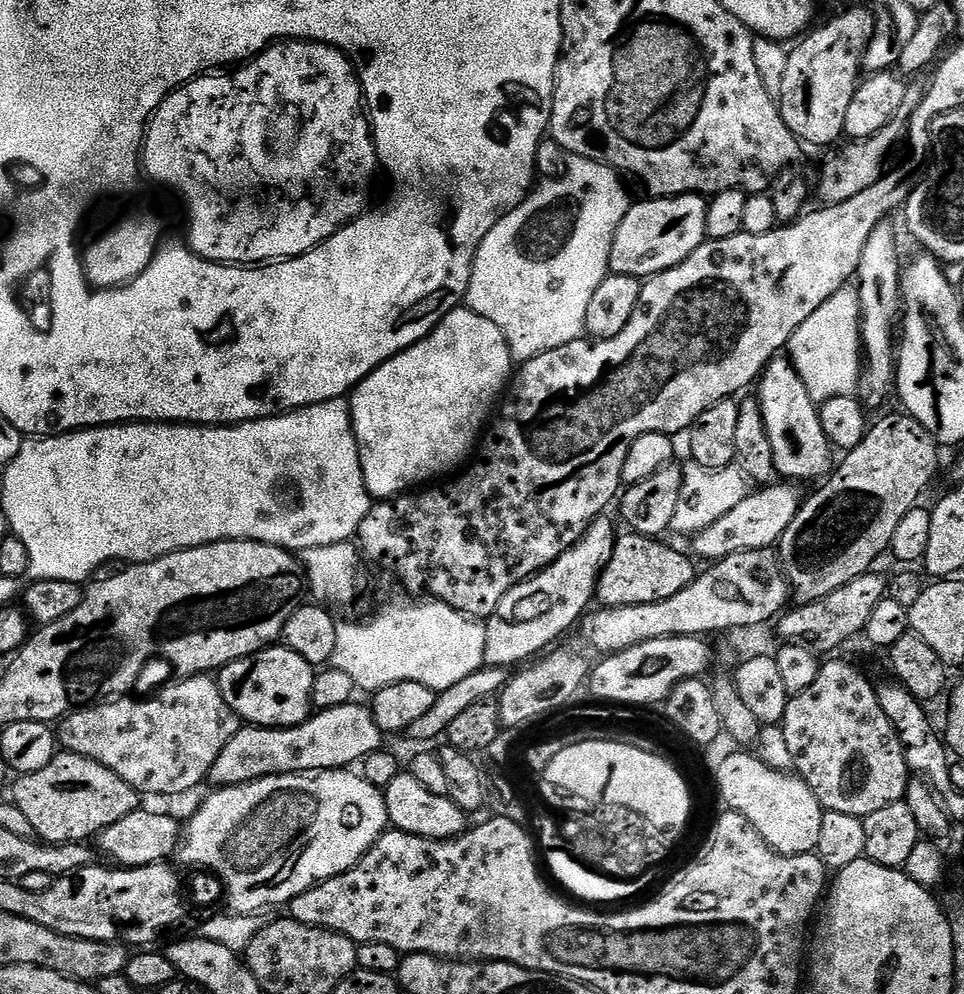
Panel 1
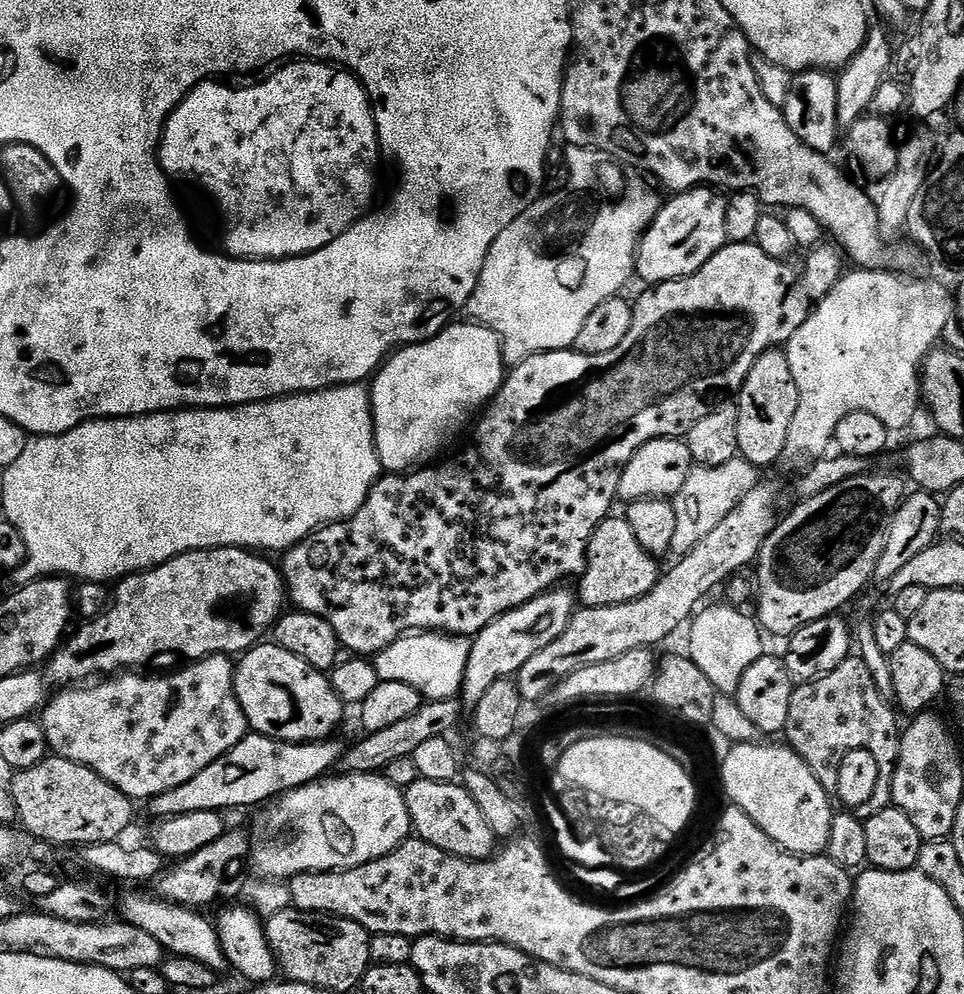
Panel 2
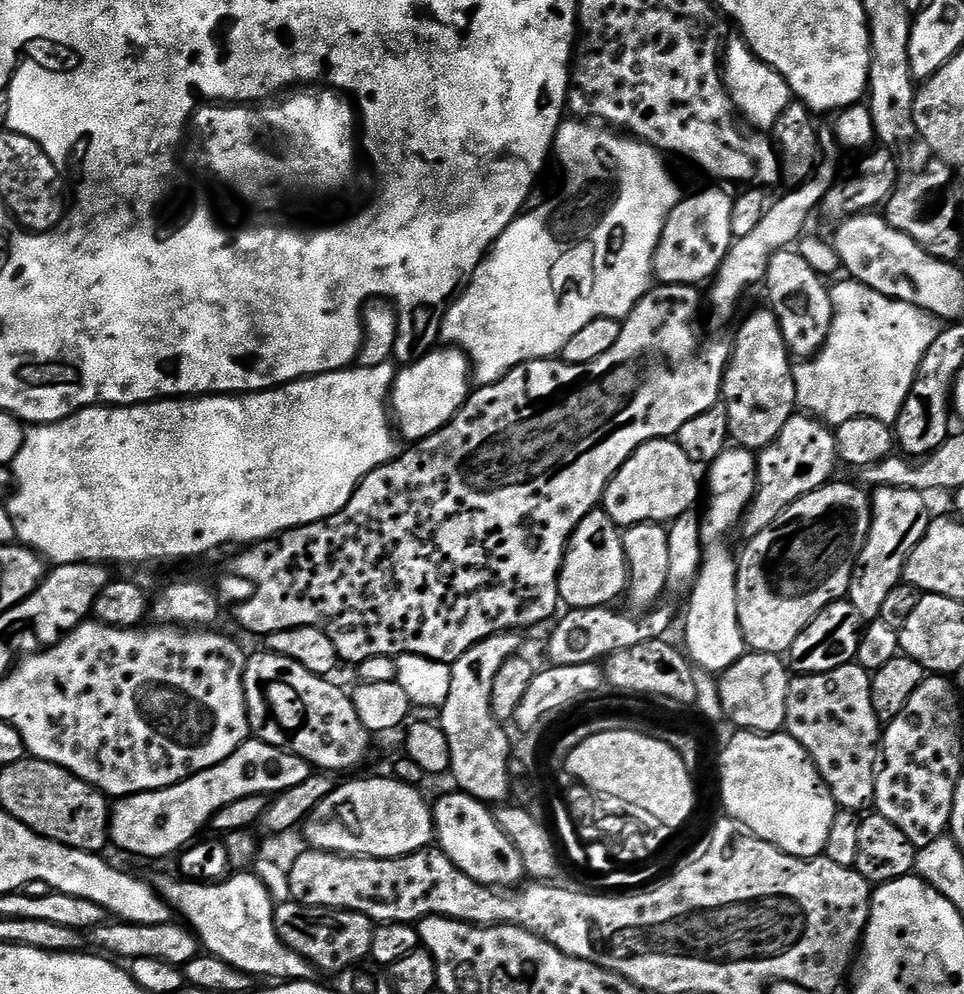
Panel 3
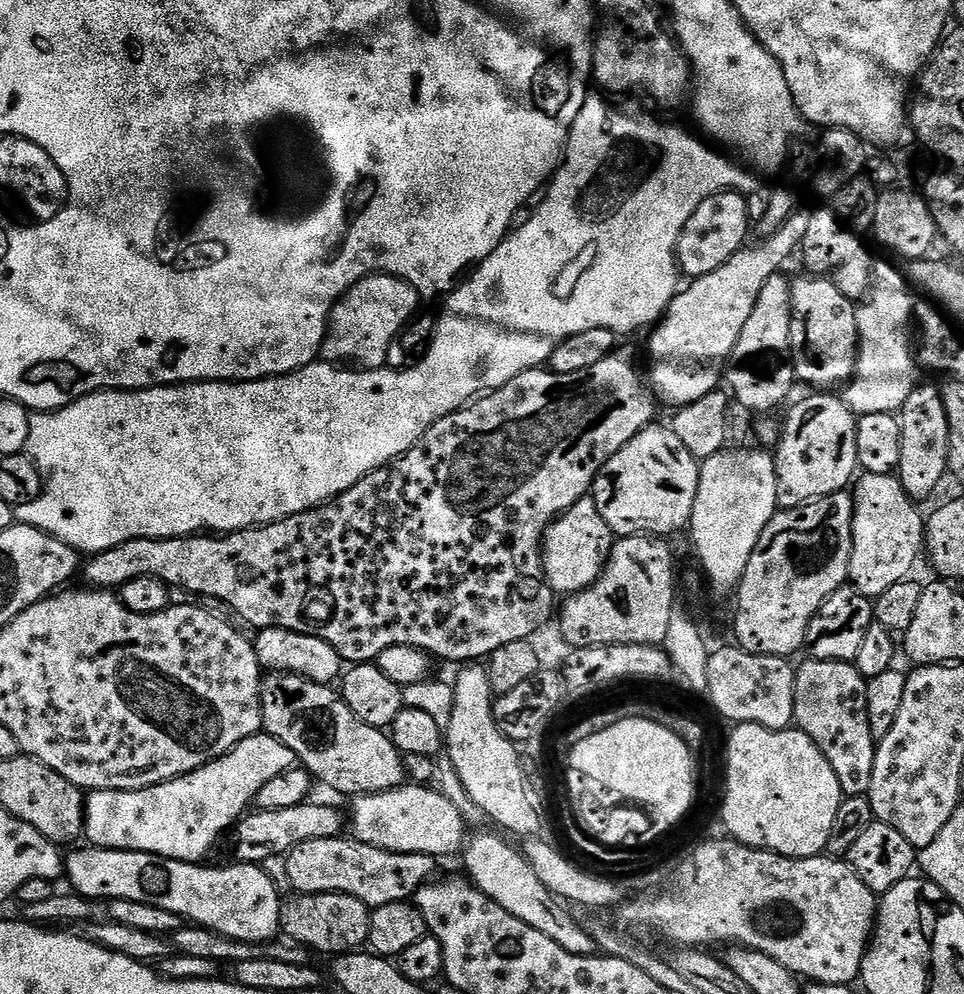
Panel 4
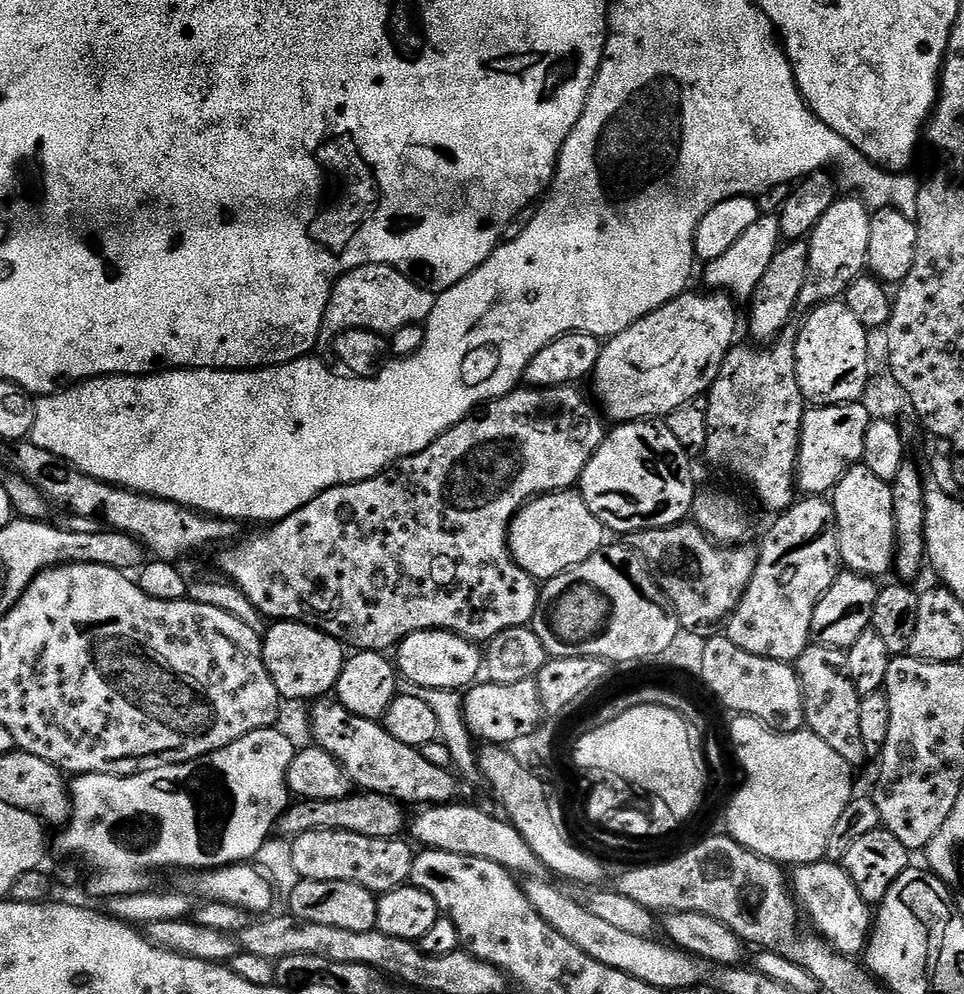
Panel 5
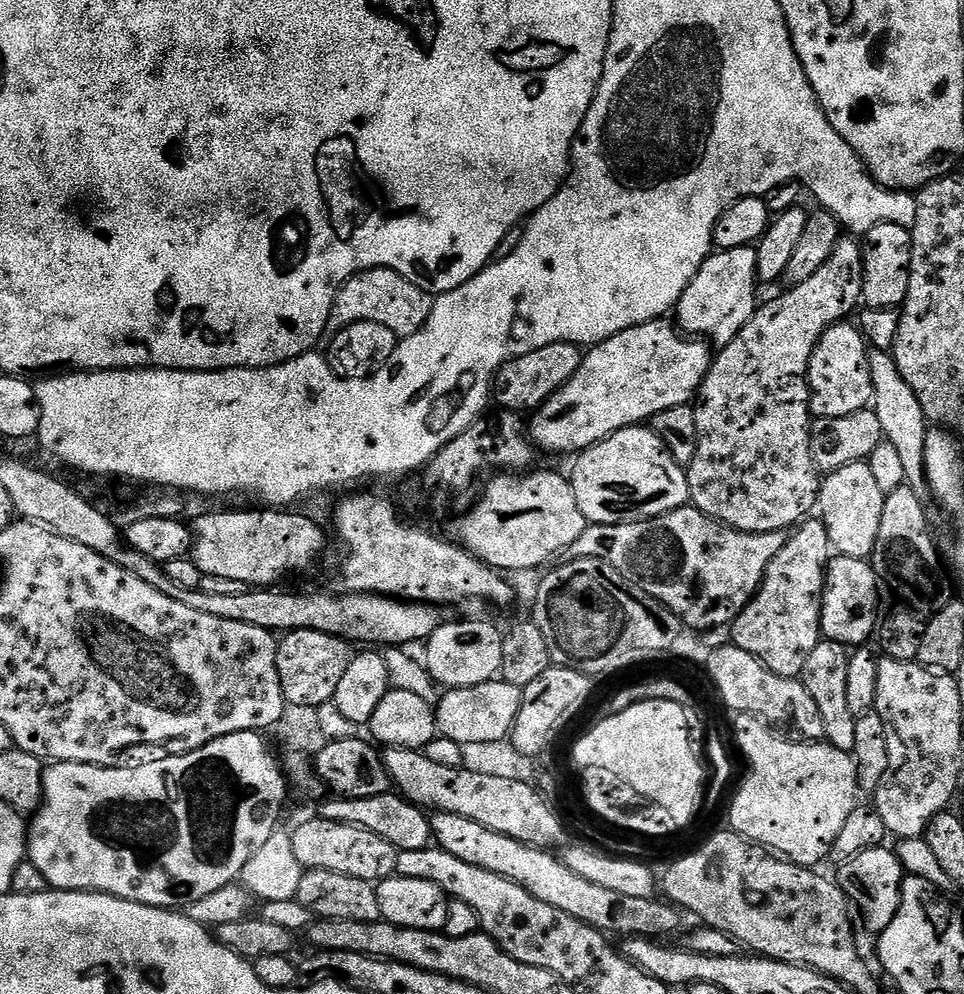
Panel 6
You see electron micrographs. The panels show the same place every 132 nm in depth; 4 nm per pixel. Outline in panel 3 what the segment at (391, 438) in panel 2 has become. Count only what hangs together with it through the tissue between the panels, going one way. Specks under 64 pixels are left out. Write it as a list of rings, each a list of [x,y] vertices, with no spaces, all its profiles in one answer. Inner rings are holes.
[[[439,346],[433,352],[428,352],[425,356],[417,355],[411,362],[405,363],[401,372],[395,373],[392,381],[392,391],[390,393],[390,416],[394,421],[394,428],[401,437],[408,439],[408,442],[415,442],[442,430],[454,414],[465,404],[470,395],[470,365],[468,355],[460,349],[451,346]]]

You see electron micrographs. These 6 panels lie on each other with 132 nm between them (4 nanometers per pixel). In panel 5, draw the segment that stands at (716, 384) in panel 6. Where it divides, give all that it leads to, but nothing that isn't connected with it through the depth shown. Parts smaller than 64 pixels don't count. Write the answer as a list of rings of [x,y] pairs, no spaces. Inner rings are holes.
[[[848,194],[836,198],[822,218],[818,218],[806,240],[808,273],[800,295],[801,309],[811,310],[820,304],[839,301],[848,287],[860,276],[865,275],[871,225],[872,212],[859,199]],[[785,330],[767,345],[765,352],[733,346],[722,362],[720,374],[706,393],[706,446],[702,453],[720,472],[729,472],[736,480],[752,487],[760,504],[771,514],[792,507],[798,496],[796,459],[800,449],[800,427],[806,411],[806,401],[798,386],[796,373],[796,332]]]

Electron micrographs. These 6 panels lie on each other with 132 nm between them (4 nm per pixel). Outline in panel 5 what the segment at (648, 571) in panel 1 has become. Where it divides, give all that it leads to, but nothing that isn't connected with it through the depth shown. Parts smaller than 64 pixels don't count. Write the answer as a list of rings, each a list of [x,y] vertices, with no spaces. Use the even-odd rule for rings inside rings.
[[[579,491],[550,492],[529,500],[508,528],[508,550],[516,565],[537,582],[547,582],[597,555],[604,544],[604,523],[586,506]]]

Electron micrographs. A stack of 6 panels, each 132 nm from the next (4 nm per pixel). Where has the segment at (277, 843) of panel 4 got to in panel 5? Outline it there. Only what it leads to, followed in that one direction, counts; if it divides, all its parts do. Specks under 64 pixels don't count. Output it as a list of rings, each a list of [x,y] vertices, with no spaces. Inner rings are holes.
[[[365,791],[337,800],[300,800],[289,803],[286,811],[281,814],[278,821],[278,832],[281,837],[295,838],[319,828],[329,828],[362,834],[366,838],[395,840],[403,833],[400,831],[403,828],[405,831],[406,828],[406,816],[404,820],[403,811],[405,812],[405,809],[400,801]]]

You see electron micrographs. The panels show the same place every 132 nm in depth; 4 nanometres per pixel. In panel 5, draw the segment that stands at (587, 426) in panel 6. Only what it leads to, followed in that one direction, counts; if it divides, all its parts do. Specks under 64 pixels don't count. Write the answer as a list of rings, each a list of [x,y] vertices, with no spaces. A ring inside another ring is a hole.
[[[685,291],[683,296],[677,296],[666,306],[634,322],[634,326],[622,330],[622,334],[611,337],[601,347],[596,371],[590,377],[590,384],[596,387],[596,396],[604,407],[603,415],[609,421],[612,419],[616,424],[626,424],[648,422],[656,418],[652,416],[666,418],[674,410],[678,410],[678,406],[699,401],[716,381],[722,362],[735,343],[735,303],[731,297],[724,294],[699,296],[692,291]]]

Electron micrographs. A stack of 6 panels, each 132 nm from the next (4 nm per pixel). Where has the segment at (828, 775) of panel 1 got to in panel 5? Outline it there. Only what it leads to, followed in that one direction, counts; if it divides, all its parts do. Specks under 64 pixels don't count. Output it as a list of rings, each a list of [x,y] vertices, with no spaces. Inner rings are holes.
[[[812,642],[794,661],[794,667],[800,679],[804,699],[802,720],[807,731],[822,738],[822,742],[826,742],[826,746],[831,746],[840,757],[846,758],[846,762],[853,769],[859,770],[864,763],[869,763],[866,742],[862,742],[862,725],[858,722],[862,698],[858,690],[854,690],[854,682],[850,678],[847,651]]]

